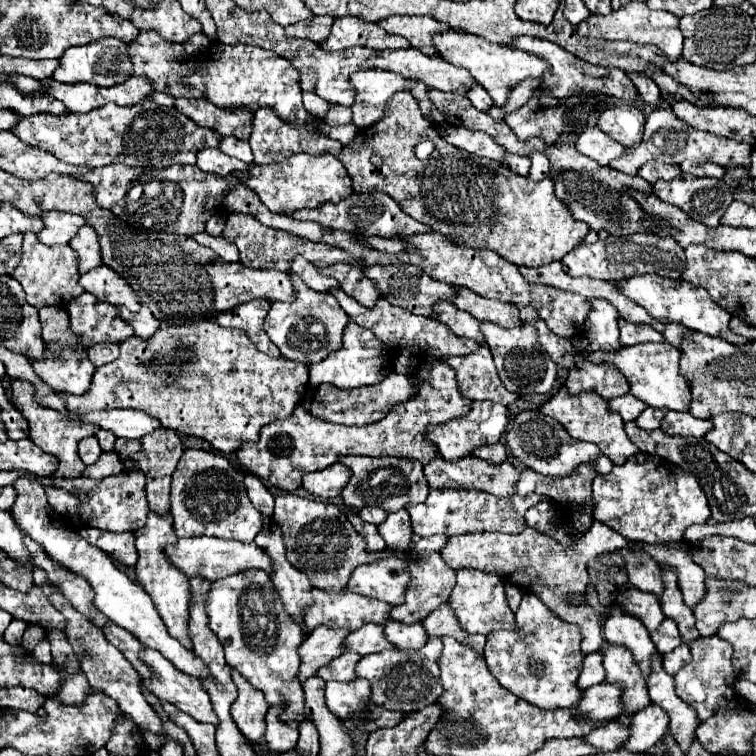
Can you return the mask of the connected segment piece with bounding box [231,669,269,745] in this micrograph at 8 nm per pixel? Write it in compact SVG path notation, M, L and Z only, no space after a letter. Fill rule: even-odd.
M233 669L233 681L239 689L239 697L231 707L233 721L249 741L261 745L265 735L265 713L269 709L265 695L253 685L249 685L249 681L245 681L245 677L237 673L237 669Z

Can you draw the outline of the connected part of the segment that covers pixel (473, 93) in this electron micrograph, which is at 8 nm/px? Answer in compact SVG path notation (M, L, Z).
M477 83L473 89L469 89L469 101L473 103L475 109L487 113L491 107L493 107L493 99L489 97L489 93Z

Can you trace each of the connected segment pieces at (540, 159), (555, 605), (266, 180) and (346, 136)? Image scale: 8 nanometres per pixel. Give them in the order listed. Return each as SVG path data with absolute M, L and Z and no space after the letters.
M533 153L531 157L533 165L531 165L531 171L529 171L529 179L533 181L541 181L541 179L547 179L549 177L549 161L543 153Z
M593 521L593 527L581 537L577 545L571 545L569 549L565 549L563 545L557 545L551 537L545 537L543 533L537 533L535 529L529 529L529 527L519 535L465 533L465 535L449 537L449 541L445 543L445 563L453 569L471 567L485 573L495 573L507 581L521 585L523 591L535 593L561 619L581 627L583 631L581 651L589 655L593 651L599 651L603 645L601 615L597 615L591 605L569 605L565 603L565 597L583 593L585 587L589 585L589 575L587 575L589 559L595 559L605 551L619 551L625 545L627 545L627 539L623 539L617 531L609 529L601 521Z
M297 153L281 163L273 165L257 165L251 163L247 175L237 173L239 179L245 181L245 185L257 193L261 203L273 211L273 213L293 213L299 209L313 209L319 207L327 201L337 203L345 195L353 193L351 179L345 171L345 167L339 163L337 157L323 153L323 155L307 155L307 153Z
M321 121L321 131L323 131L323 133L329 133L329 137L333 137L333 139L341 141L343 145L347 145L347 143L353 141L353 137L355 137L355 133L357 133L359 129L357 129L353 123L349 123L349 125L339 125L339 127L329 127L329 125L325 125L325 121Z

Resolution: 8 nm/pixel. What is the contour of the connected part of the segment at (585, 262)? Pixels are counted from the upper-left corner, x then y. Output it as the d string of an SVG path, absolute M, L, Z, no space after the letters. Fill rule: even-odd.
M635 233L629 237L607 237L597 243L581 243L577 249L567 253L563 259L565 273L579 277L587 275L593 279L613 281L627 279L631 275L657 273L671 279L681 279L685 271L685 253L671 237L655 237L653 233Z

